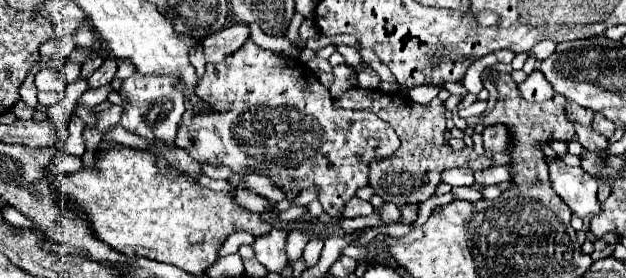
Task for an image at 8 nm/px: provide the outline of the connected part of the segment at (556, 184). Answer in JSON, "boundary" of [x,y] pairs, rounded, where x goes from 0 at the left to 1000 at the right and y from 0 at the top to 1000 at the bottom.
{"boundary":[[[883,576],[877,583],[877,647],[887,698],[925,784],[938,770],[954,777],[960,763],[960,734],[954,727],[954,647],[941,640],[928,597],[906,597],[896,576]]]}

